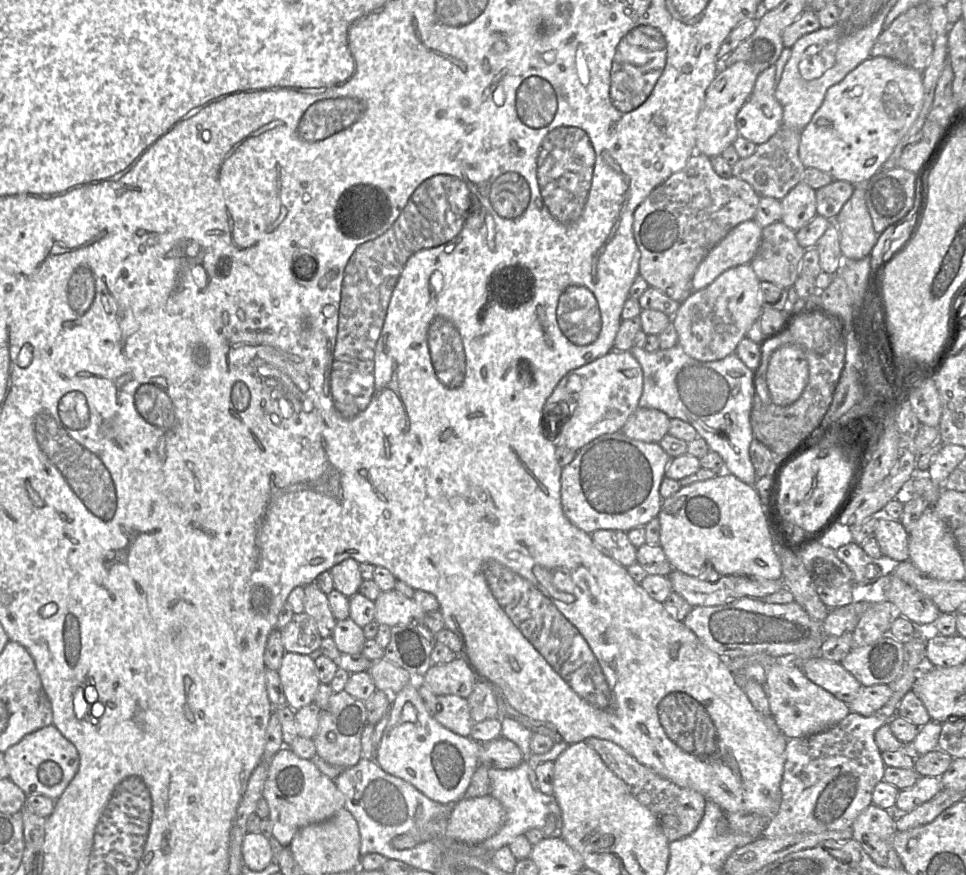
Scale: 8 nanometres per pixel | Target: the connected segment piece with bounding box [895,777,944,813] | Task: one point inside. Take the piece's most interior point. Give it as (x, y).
(925, 788)

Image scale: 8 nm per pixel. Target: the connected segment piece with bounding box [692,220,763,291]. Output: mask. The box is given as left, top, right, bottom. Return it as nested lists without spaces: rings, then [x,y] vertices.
[[[755,220],[733,228],[700,263],[693,276],[692,290],[707,287],[730,268],[750,264],[762,240],[762,229]]]

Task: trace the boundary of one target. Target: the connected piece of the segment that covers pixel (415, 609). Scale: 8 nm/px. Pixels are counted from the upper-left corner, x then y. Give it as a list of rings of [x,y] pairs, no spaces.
[[[394,589],[381,591],[375,603],[375,621],[391,628],[409,622],[421,622],[425,615],[423,608],[413,598],[408,598]]]

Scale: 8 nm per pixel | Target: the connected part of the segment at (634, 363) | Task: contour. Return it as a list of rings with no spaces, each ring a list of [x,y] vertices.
[[[612,350],[606,355],[597,358],[596,360],[588,364],[585,364],[584,366],[581,366],[569,372],[566,376],[564,376],[562,380],[558,383],[558,385],[555,387],[552,394],[547,398],[542,410],[542,415],[544,417],[544,420],[545,417],[548,417],[548,414],[549,416],[551,416],[551,430],[554,433],[554,444],[556,445],[556,447],[567,447],[572,450],[578,451],[584,445],[587,445],[588,443],[590,443],[591,441],[602,435],[612,434],[620,431],[623,425],[630,417],[630,415],[639,407],[638,402],[642,395],[642,391],[643,391],[643,371],[639,362],[631,354],[630,351]]]

